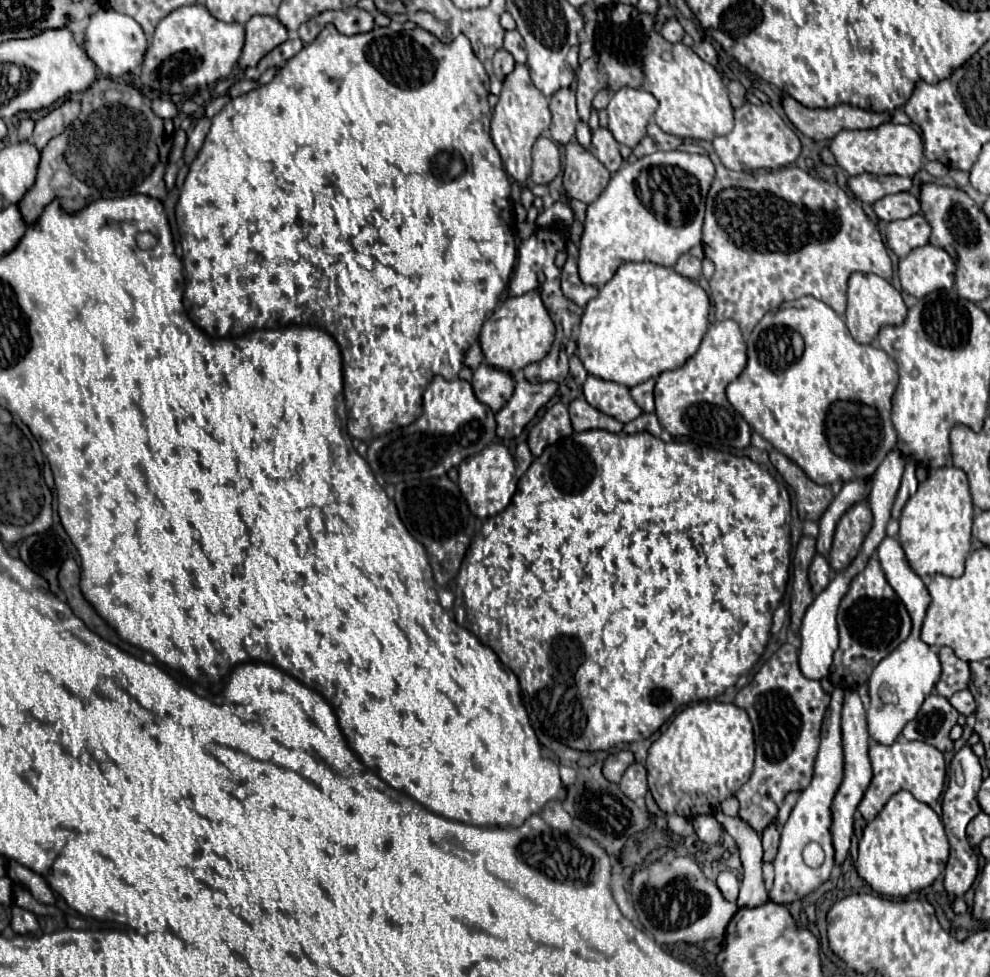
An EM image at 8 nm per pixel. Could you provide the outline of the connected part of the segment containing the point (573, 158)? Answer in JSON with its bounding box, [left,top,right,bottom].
[563,142,609,204]

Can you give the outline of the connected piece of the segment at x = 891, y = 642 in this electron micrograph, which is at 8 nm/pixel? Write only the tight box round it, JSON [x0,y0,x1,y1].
[829,554,911,688]

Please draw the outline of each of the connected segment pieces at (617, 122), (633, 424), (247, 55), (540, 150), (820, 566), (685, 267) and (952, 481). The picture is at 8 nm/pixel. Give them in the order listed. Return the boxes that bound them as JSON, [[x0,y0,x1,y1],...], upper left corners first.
[[607,88,657,148],[623,414,661,436],[239,16,289,70],[531,136,561,184],[809,554,829,594],[675,254,701,280],[899,466,973,576]]

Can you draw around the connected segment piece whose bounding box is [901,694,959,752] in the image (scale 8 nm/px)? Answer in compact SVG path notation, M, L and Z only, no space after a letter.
M929 694L917 716L907 722L901 734L905 740L921 740L941 752L949 752L953 750L949 730L957 724L957 716L959 712L949 704L947 698L939 694Z

